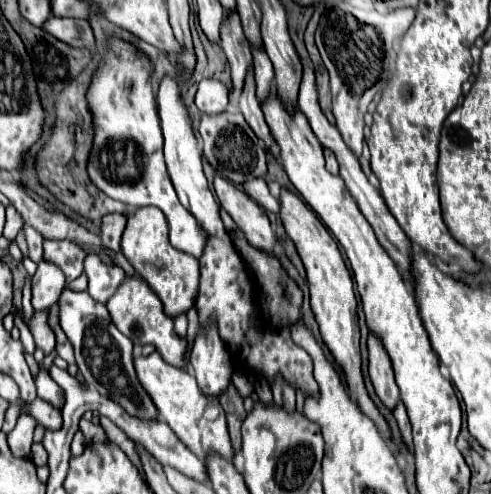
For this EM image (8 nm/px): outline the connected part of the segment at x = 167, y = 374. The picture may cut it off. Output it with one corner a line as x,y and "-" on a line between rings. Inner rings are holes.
160,353
134,357
134,369
136,369
136,375
140,375
140,383
144,385
146,393
152,395
152,403
158,409
158,417
172,427
172,431
178,435
178,439
188,449
192,449
194,455
204,459
208,453
218,453
218,455
222,455
226,459
234,459
234,451
232,451
228,429
226,429
224,411
222,411
222,407
218,405
216,399
206,397
206,395
200,393
192,373
188,373
186,369
168,365
160,357
-
208,405
218,407
218,417
216,419
206,417

